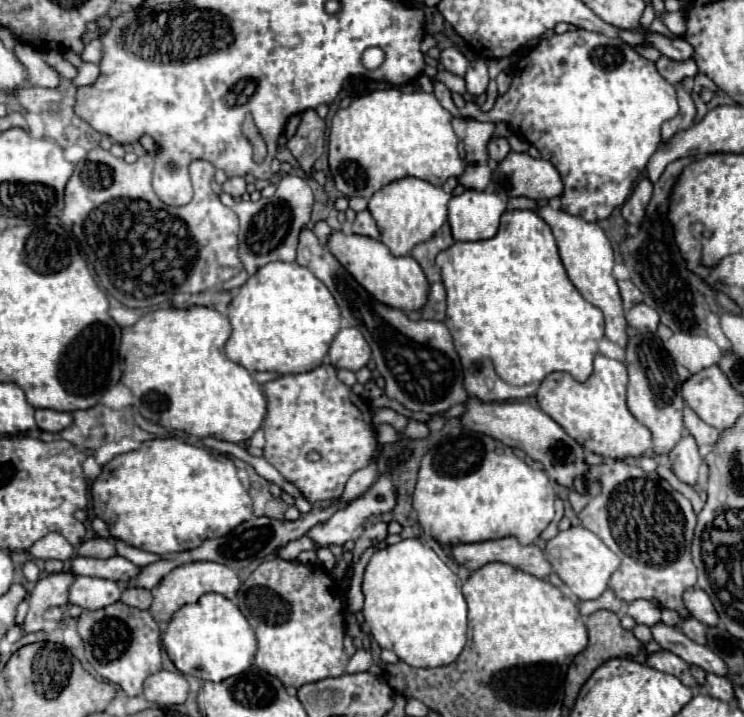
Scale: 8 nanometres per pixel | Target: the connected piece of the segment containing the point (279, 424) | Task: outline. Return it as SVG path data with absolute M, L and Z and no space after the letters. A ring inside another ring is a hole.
M323 364L311 372L279 376L271 382L265 382L263 392L269 400L269 412L263 422L263 432L265 432L263 458L269 464L273 464L289 482L293 482L309 502L341 498L351 474L369 466L379 458L371 410L363 398L353 393L347 384L343 384L337 378L337 370L333 366ZM311 450L317 450L321 454L321 462L307 460L307 454Z

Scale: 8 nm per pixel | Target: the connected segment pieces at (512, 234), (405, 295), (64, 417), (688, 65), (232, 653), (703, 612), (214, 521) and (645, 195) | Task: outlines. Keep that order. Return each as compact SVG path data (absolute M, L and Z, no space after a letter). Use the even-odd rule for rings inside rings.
M507 210L501 218L501 228L499 232L489 238L489 240L477 240L477 242L455 242L451 248L443 250L437 254L437 266L441 270L443 276L443 284L447 288L447 328L453 334L455 340L455 348L459 352L461 364L463 364L463 374L465 374L465 390L469 396L477 396L481 402L493 402L493 400L515 400L515 398L529 398L535 396L541 382L545 380L545 376L553 374L553 372L567 372L571 374L577 382L585 382L591 372L593 372L593 360L599 354L599 340L605 336L605 326L603 326L603 314L589 304L579 290L571 284L559 252L557 252L557 244L555 238L551 234L551 228L533 212L533 210Z
M343 232L331 234L327 242L327 250L341 262L341 266L381 304L399 308L399 310L421 310L427 300L429 300L429 282L421 270L421 266L411 258L411 256L401 256L395 258L383 246L383 242L367 238L367 236L357 236L349 234L345 236Z
M35 410L35 422L39 430L55 434L71 424L71 414L63 414L57 410Z
M659 58L655 62L657 66L657 72L669 82L669 84L677 84L681 82L683 78L695 78L699 74L697 70L697 64L691 60L691 62L671 62L669 58Z
M203 594L199 602L187 604L173 614L163 634L163 648L185 676L221 682L241 674L253 664L257 640L247 618L231 600L221 594Z
M691 586L683 592L683 604L691 612L693 618L699 618L699 622L707 626L715 626L719 622L719 616L711 604L711 598L697 586Z
M175 438L147 440L139 450L115 456L91 482L91 498L93 510L97 514L103 512L103 522L109 526L109 534L113 538L159 556L191 550L207 538L219 538L231 532L235 526L239 526L239 522L253 516L251 498L237 478L233 460L225 454L215 456L203 448Z
M641 178L637 182L637 186L633 188L631 196L627 198L627 202L623 204L623 218L637 226L641 220L643 220L643 214L645 214L645 208L647 208L647 202L651 198L651 192L653 192L653 184L649 178Z

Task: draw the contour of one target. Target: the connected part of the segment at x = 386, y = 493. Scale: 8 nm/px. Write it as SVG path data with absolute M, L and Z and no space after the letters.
M385 474L353 504L349 504L343 510L337 510L327 522L313 526L307 532L307 536L319 546L345 544L347 540L355 538L355 534L361 530L363 522L369 516L393 510L393 506L395 506L395 486L391 474Z

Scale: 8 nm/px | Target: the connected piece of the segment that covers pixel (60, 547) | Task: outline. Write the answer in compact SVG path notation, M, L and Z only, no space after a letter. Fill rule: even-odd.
M53 532L53 534L47 534L45 538L41 538L39 542L35 542L29 548L29 554L33 558L41 558L41 560L49 560L49 558L69 560L73 556L73 546L67 542L67 538Z

